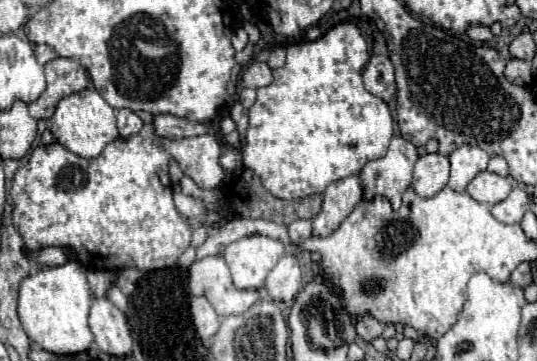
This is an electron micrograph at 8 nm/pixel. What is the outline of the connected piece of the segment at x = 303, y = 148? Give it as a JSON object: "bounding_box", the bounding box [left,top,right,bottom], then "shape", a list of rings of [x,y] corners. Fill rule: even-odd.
{"bounding_box":[241,23,393,199],"shape":[[[339,23],[317,41],[301,41],[286,48],[285,65],[273,69],[273,81],[267,87],[257,89],[257,101],[249,109],[247,145],[241,149],[243,165],[261,177],[271,195],[277,199],[301,199],[323,193],[329,183],[359,175],[367,161],[385,155],[393,137],[393,119],[387,103],[375,99],[363,87],[361,73],[369,58],[369,45],[353,23]]]}

